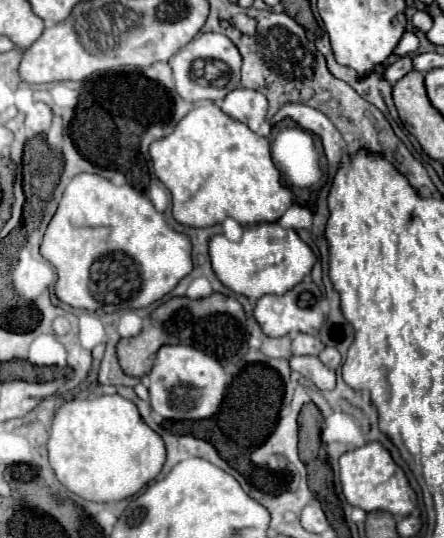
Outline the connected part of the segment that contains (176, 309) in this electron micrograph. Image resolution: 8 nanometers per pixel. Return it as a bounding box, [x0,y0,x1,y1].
[118,293,246,377]

